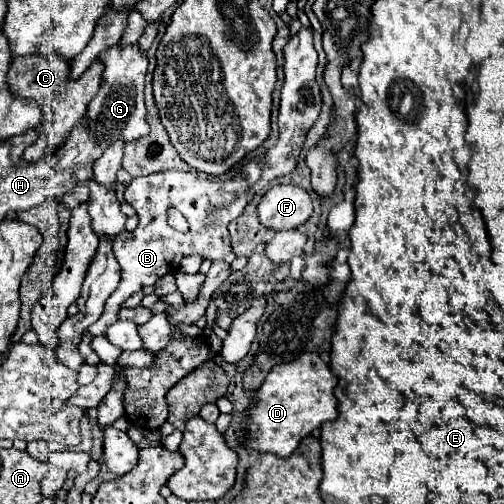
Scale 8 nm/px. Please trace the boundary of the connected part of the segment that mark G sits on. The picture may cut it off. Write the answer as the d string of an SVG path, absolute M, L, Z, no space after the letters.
M113 46L109 50L101 52L103 62L103 74L101 74L101 88L95 100L91 100L89 110L85 114L87 118L87 130L93 140L99 142L101 148L107 148L109 144L123 140L123 142L135 142L149 134L149 124L145 120L147 110L143 104L143 90L145 90L145 72L147 72L147 58L143 52L139 52L137 46L129 46L129 50L121 50L119 46Z

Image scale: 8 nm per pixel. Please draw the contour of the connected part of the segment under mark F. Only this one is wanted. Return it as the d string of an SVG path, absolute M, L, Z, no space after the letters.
M277 184L269 188L257 204L259 222L275 232L299 228L313 212L311 196L293 184Z

